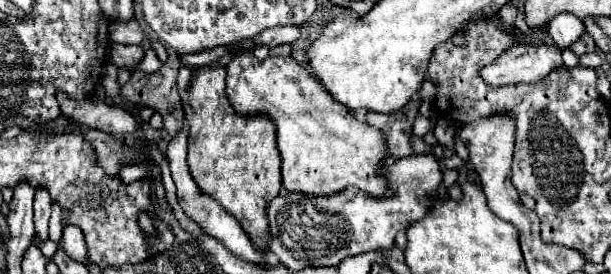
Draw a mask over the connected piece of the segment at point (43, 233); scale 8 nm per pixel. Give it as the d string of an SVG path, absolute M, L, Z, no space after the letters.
M38 189L34 197L34 225L36 225L36 235L34 235L34 245L40 247L44 241L48 241L48 219L52 211L52 201L50 195L46 195L46 189Z

